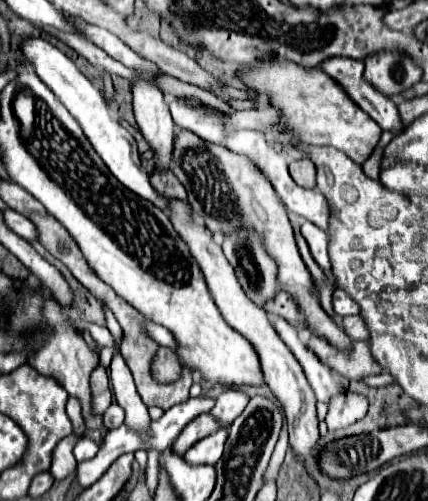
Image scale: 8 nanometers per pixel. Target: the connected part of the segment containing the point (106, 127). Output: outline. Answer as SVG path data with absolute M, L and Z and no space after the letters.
M27 37L27 39L21 41L19 49L25 55L25 59L35 67L35 73L41 77L41 81L59 97L59 101L79 121L83 133L91 141L91 145L97 151L97 155L105 161L105 165L109 167L109 171L113 173L113 177L121 185L125 185L129 191L133 191L135 195L147 199L153 205L157 205L159 209L167 211L167 199L165 197L159 197L155 193L155 189L151 187L151 183L149 183L149 173L141 165L141 159L139 159L139 153L137 153L137 143L135 143L133 135L127 129L123 129L119 125L119 121L111 119L107 101L103 99L101 91L75 67L75 63L67 55L63 55L49 41L37 39L37 37Z

